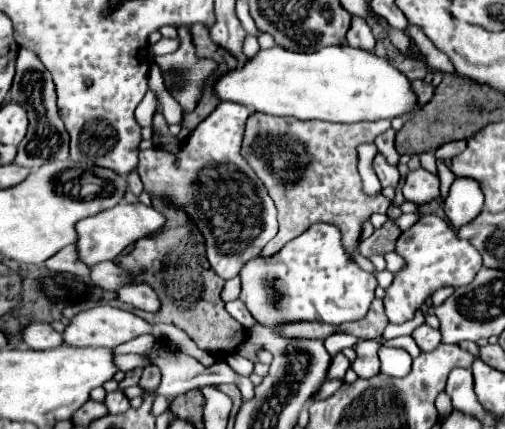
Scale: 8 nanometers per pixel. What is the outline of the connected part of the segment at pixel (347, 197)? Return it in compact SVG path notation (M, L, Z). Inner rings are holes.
M252 112L246 130L244 130L244 142L242 142L242 156L250 164L250 168L260 176L264 182L270 198L274 200L278 208L278 222L280 230L278 234L262 248L260 256L268 258L270 254L276 254L286 246L292 238L308 230L316 222L328 222L334 224L340 234L344 248L348 250L348 258L354 258L354 250L360 242L364 222L370 220L372 214L380 212L386 214L388 206L392 204L390 198L386 198L382 192L376 196L368 196L362 190L362 178L358 174L358 154L356 146L362 142L374 140L378 134L386 132L390 128L388 120L378 120L378 122L356 122L356 124L332 124L324 120L298 120L298 118L284 118L284 116L270 116L270 114L260 114ZM264 136L268 140L268 148L276 150L280 148L278 144L282 142L296 142L308 156L308 164L300 170L294 170L292 164L280 164L274 162L274 156L278 154L268 154L268 160L264 156L256 154L256 144L258 138Z

